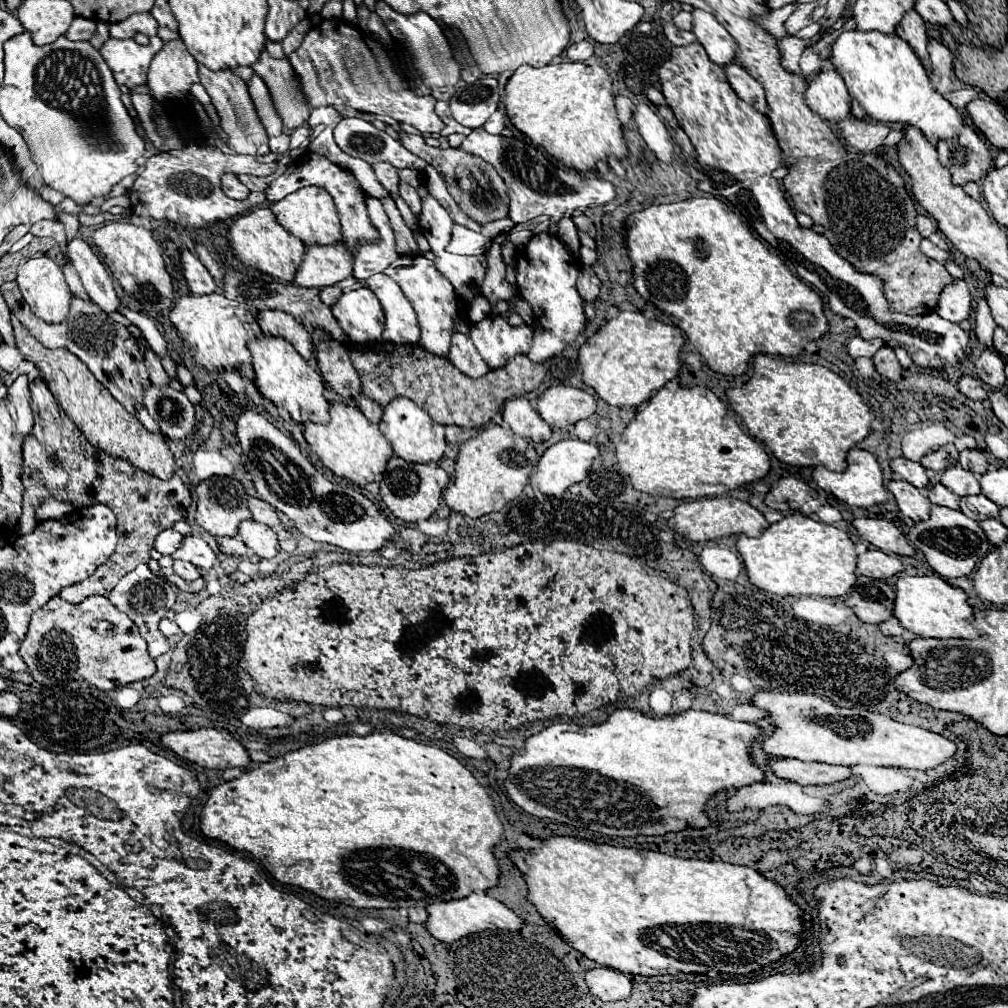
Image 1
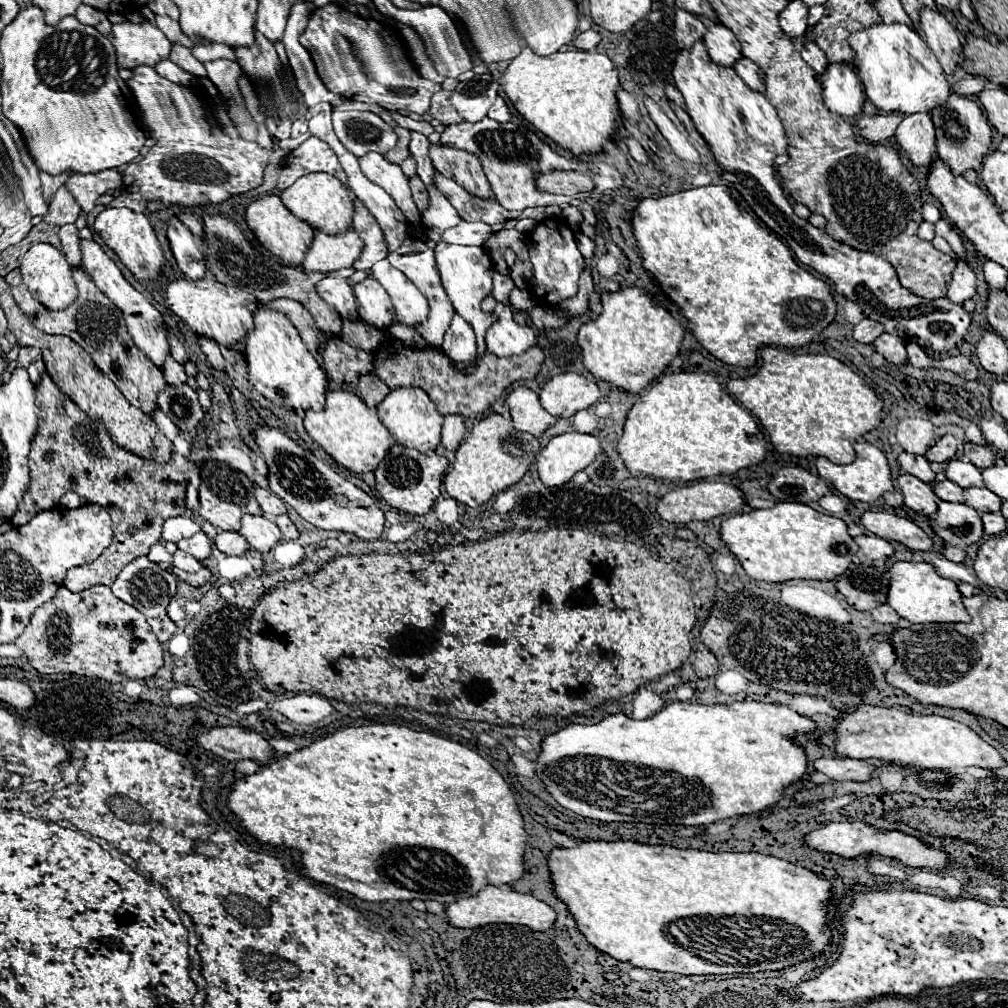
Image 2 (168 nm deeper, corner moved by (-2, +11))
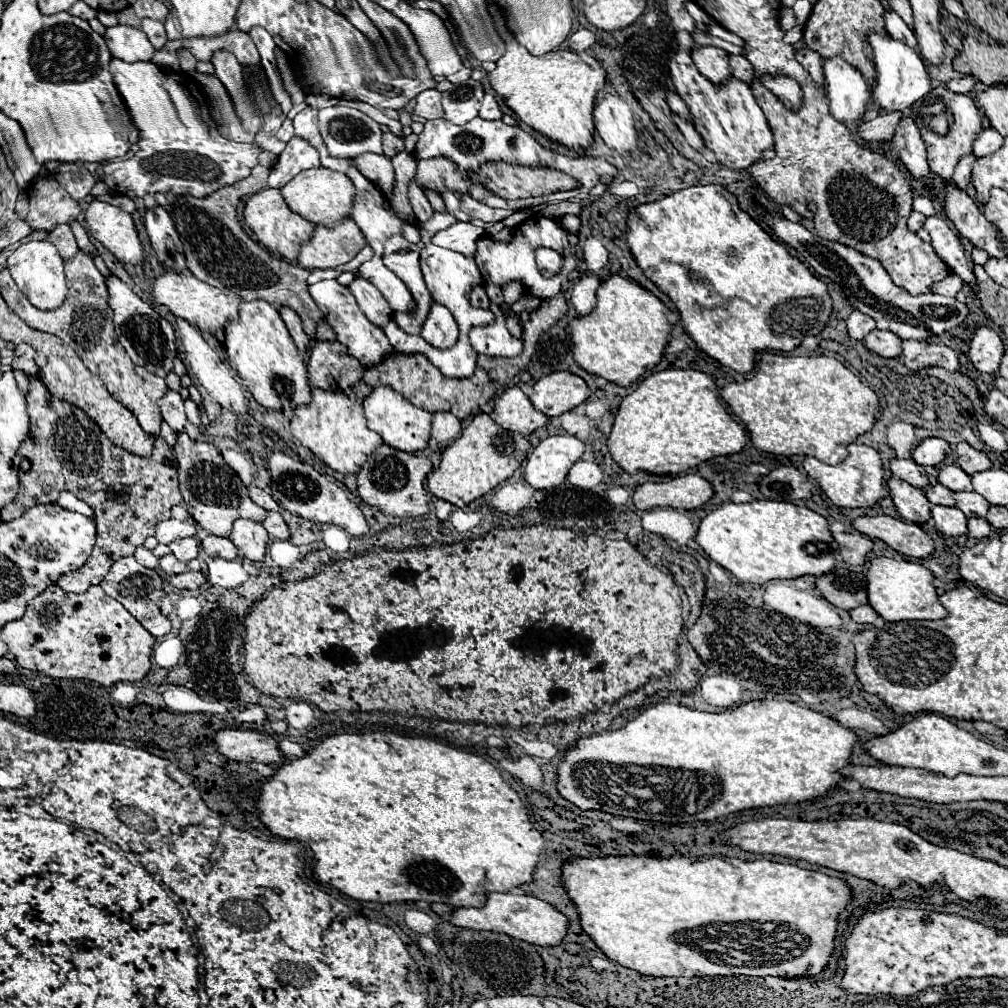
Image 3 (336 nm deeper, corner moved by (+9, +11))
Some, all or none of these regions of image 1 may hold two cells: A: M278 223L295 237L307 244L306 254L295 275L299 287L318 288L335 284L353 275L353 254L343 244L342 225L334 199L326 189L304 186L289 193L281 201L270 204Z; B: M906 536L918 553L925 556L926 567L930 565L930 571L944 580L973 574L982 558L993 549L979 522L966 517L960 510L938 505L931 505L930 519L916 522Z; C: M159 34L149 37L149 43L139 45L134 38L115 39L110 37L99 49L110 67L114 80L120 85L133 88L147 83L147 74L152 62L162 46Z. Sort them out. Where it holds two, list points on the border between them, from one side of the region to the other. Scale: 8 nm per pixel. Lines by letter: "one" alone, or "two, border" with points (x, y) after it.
A: two, border (342, 243), (336, 242), (325, 245), (314, 242), (307, 244)
B: one
C: one

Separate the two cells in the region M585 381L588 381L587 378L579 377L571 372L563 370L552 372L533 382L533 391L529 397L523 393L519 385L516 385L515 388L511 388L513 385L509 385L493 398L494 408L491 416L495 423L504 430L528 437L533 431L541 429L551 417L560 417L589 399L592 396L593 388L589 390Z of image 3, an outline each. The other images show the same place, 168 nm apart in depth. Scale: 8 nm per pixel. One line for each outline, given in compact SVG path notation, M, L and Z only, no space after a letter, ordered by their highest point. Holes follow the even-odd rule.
M563 370L546 374L533 382L531 403L548 419L560 417L592 396L593 388L589 390L585 381L587 378Z
M519 385L512 386L507 386L493 398L491 416L504 430L528 437L548 422L548 416L535 409L530 397L523 393Z

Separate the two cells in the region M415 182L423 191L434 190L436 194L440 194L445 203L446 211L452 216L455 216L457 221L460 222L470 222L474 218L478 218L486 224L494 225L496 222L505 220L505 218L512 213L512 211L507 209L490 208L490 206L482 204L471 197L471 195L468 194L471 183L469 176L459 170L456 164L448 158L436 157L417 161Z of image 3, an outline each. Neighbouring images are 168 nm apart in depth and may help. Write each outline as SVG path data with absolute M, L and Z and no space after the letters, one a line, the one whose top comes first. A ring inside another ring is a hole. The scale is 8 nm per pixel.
M444 157L428 158L417 161L415 182L425 190L468 193L471 181L452 160Z
M445 191L440 196L445 203L446 211L460 222L470 222L478 218L486 224L494 225L496 222L505 220L512 213L507 209L490 208L468 193Z

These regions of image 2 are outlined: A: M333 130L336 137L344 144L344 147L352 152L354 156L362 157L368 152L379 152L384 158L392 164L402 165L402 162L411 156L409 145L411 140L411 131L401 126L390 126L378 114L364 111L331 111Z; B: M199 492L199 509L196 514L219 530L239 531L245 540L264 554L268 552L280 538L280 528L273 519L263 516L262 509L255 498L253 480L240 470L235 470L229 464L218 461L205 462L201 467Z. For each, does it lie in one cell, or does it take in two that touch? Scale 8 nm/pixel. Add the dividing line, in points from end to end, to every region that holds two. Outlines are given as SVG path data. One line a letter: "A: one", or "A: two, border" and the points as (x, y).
A: two, border (393, 128), (398, 138), (397, 142), (382, 154)
B: two, border (262, 515), (246, 513), (240, 519), (239, 530)

